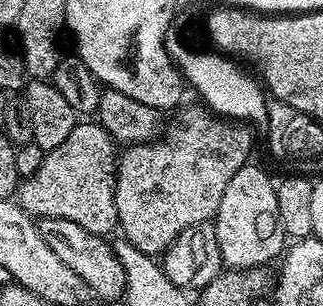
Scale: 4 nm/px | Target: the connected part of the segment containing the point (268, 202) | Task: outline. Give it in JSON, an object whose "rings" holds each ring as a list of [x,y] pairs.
{"rings":[[[246,165],[227,181],[227,190],[215,216],[213,228],[219,241],[221,262],[226,268],[245,271],[249,267],[264,268],[287,247],[283,221],[279,221],[279,204],[275,202],[275,183],[261,167]]]}

